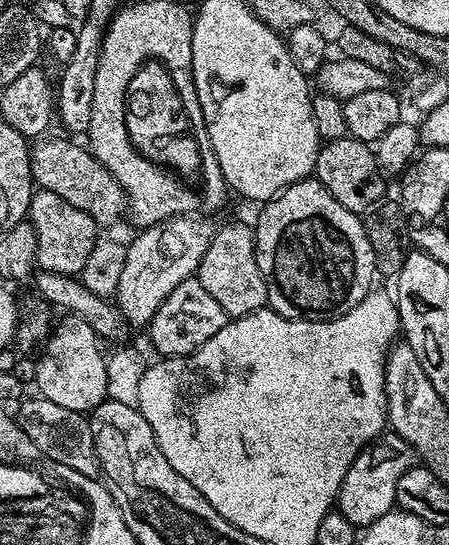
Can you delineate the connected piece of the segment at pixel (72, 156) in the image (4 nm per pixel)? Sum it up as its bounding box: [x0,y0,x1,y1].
[30,138,126,227]

